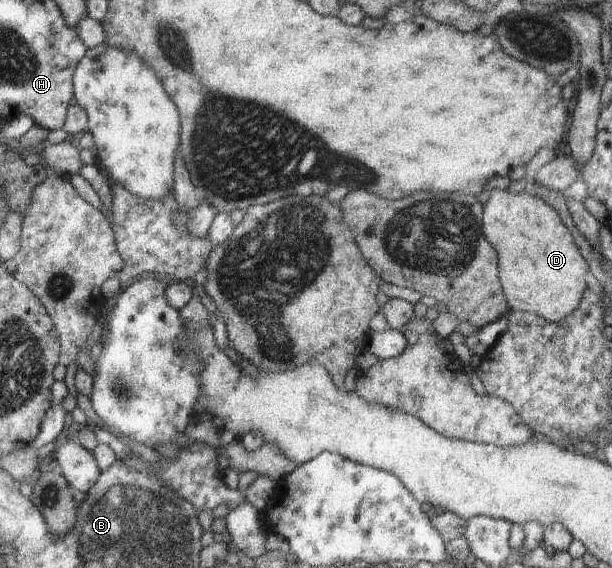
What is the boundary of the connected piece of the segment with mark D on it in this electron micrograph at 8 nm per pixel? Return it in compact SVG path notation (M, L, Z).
M506 189L490 190L488 200L482 206L480 230L486 236L486 242L496 250L497 278L510 311L534 314L546 322L557 323L578 308L582 292L587 288L584 276L588 264L578 252L570 232L548 204L525 191L510 194Z

